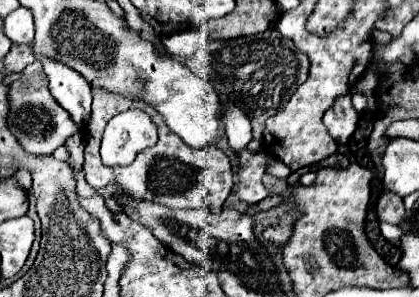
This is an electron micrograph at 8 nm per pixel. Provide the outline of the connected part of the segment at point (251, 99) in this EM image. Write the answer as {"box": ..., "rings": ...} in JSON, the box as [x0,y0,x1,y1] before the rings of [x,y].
{"box":[209,28,307,152],"rings":[[[275,28],[255,36],[239,36],[231,40],[209,38],[209,84],[223,102],[235,104],[249,116],[253,140],[247,148],[251,152],[263,150],[263,122],[287,104],[291,94],[299,88],[297,76],[299,84],[303,84],[307,80],[307,72],[307,56],[303,56],[295,44],[281,36]]]}

